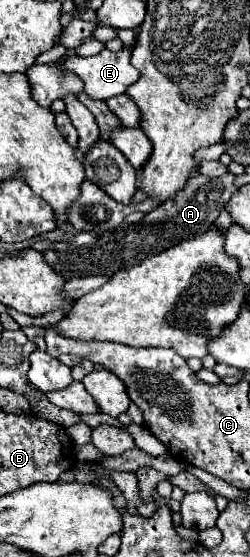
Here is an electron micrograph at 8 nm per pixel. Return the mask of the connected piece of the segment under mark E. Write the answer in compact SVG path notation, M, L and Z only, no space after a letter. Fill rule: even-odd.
M125 46L121 52L101 50L95 56L69 56L63 62L65 72L71 72L83 80L83 92L93 100L107 100L111 96L123 94L135 78L139 78L139 70L133 68L131 46Z

